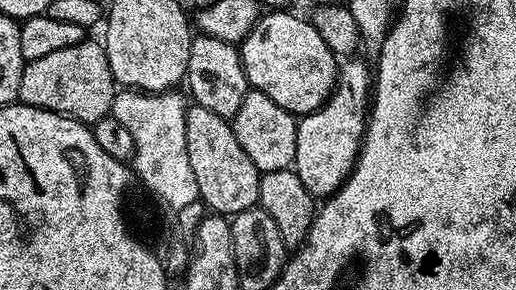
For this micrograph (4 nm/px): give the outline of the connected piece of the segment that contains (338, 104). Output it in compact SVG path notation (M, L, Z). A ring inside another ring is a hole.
M348 57L339 64L336 87L324 106L297 122L296 162L294 170L302 185L313 197L327 197L348 180L360 156L360 144L366 130L366 112L370 107L370 92L374 79L370 67L359 57Z

